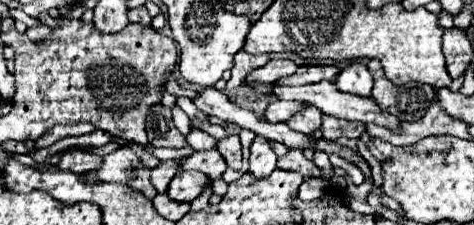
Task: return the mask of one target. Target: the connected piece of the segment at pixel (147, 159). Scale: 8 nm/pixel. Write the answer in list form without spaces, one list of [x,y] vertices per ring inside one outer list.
[[[136,143],[127,144],[125,147],[133,151],[140,158],[142,164],[149,169],[153,169],[161,163],[159,159],[153,157],[147,150]]]

